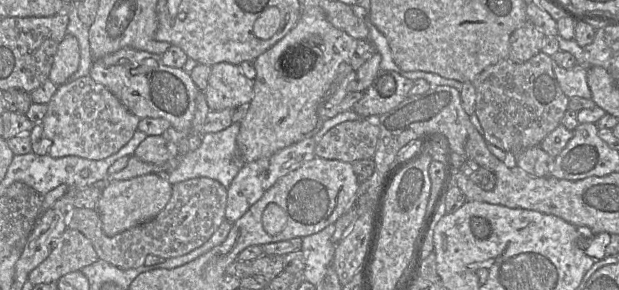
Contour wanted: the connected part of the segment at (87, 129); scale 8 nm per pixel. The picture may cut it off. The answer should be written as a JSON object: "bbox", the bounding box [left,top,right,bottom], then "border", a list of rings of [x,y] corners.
{"bbox":[41,76,140,160],"border":[[[90,76],[69,80],[58,86],[47,106],[41,125],[45,137],[52,142],[48,155],[53,158],[72,155],[103,160],[130,141],[140,121],[111,91]]]}

